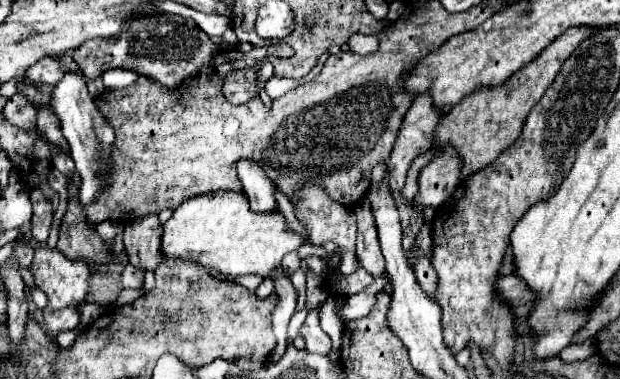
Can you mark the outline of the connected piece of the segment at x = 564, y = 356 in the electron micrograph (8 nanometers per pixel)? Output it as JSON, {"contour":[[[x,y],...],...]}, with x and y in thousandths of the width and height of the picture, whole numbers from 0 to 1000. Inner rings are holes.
{"contour":[[[944,897],[940,908],[921,908],[911,923],[905,923],[902,945],[908,955],[927,955],[927,950],[944,950],[960,929],[960,897]]]}

